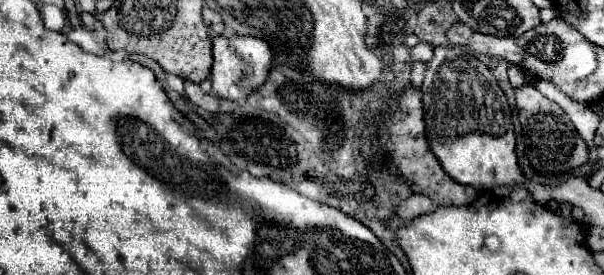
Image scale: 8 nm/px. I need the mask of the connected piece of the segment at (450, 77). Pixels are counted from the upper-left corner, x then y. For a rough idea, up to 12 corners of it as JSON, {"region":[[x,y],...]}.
{"region":[[435,46],[421,86],[427,140],[477,192],[527,184],[493,72]]}

